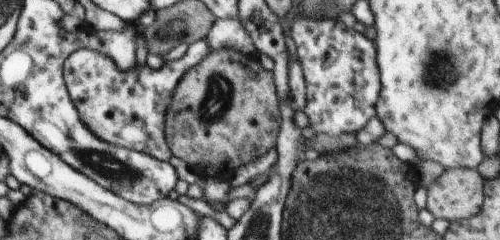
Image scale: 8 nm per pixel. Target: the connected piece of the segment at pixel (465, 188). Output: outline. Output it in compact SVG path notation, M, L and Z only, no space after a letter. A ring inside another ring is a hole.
M447 169L427 187L426 208L435 219L463 220L475 216L484 203L484 178L477 169Z

